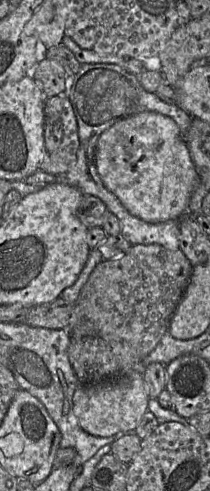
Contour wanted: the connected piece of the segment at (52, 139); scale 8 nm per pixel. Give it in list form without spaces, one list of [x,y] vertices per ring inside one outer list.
[[[52,96],[44,105],[45,156],[39,169],[53,175],[65,174],[73,165],[80,141],[77,119],[69,98]]]

